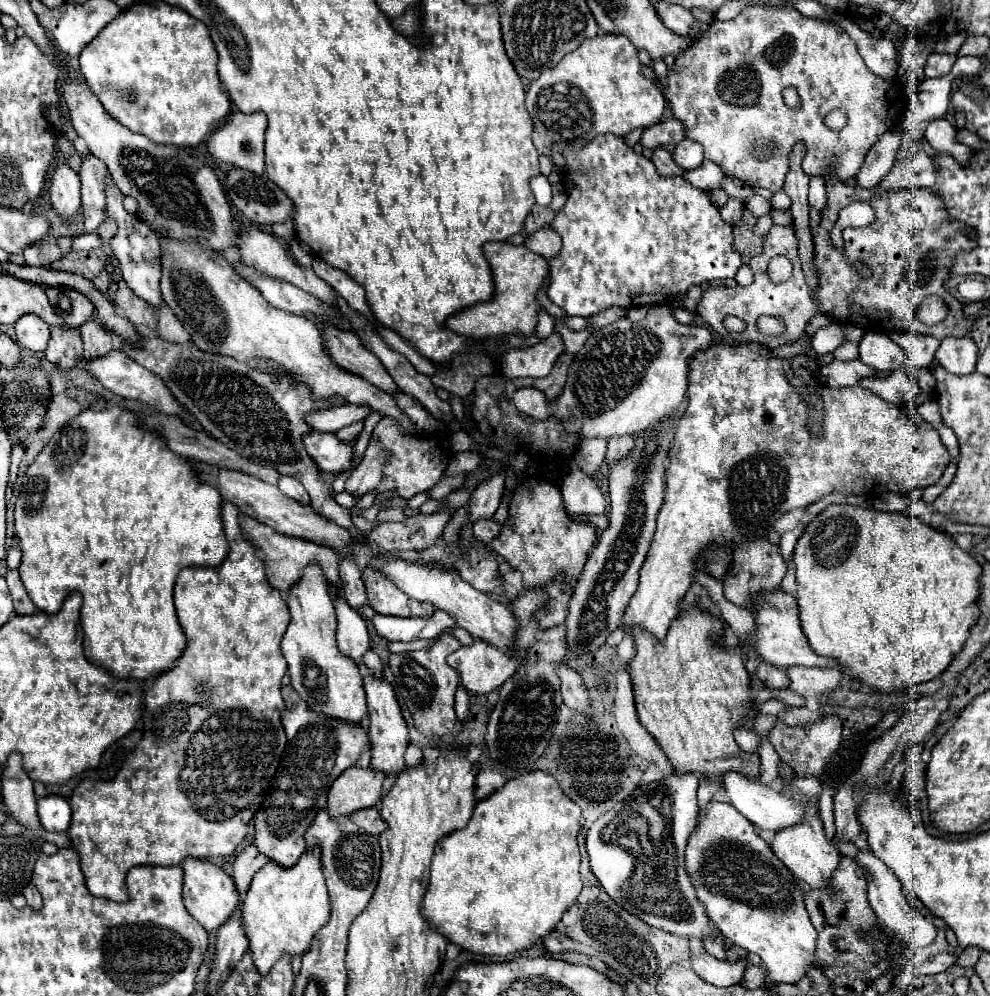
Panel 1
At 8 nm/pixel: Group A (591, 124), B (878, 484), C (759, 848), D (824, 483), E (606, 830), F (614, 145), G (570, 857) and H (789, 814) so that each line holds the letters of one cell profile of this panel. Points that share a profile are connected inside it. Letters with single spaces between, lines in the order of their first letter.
A
B D
C
E
F
G
H

